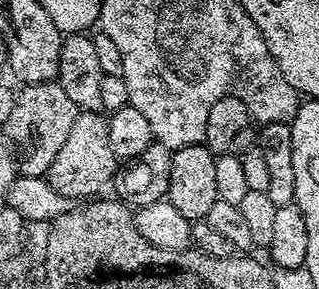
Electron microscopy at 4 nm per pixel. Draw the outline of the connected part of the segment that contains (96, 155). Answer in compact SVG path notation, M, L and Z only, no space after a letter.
M79 111L76 122L72 122L72 130L68 138L56 154L52 166L48 166L45 177L56 190L56 194L64 194L72 202L86 202L111 187L114 173L118 171L120 161L112 154L112 145L108 139L108 119L101 111Z

